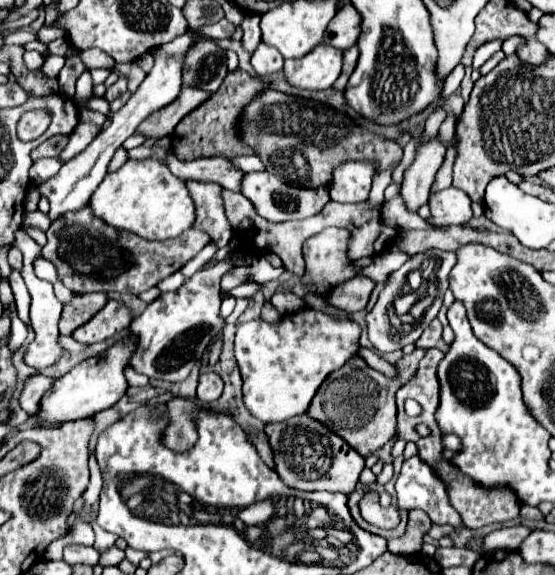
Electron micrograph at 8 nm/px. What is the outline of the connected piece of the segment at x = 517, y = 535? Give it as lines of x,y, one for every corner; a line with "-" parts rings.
516,525
510,529
500,529
500,531
492,531
490,535
484,537
484,551
496,551
496,549
512,549
516,551
518,545
532,533
532,529
528,529
526,525

